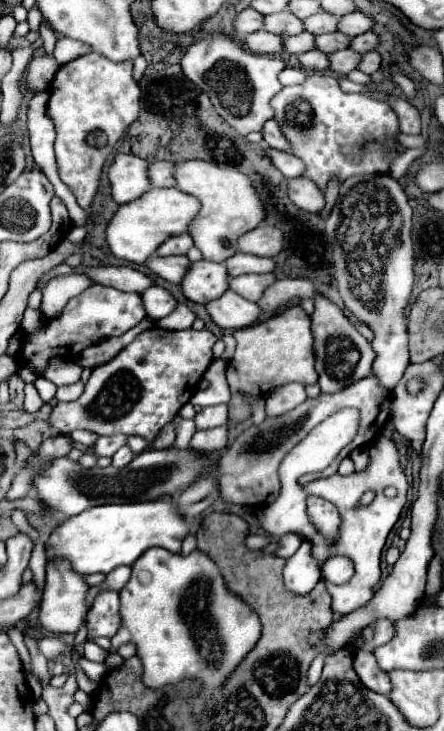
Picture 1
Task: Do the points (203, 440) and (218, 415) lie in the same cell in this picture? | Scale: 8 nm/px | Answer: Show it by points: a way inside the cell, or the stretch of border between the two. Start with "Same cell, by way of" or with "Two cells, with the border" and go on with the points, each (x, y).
Two cells, with the border (197, 430), (203, 431), (206, 429), (213, 429), (214, 427), (221, 427), (222, 425), (227, 424)

